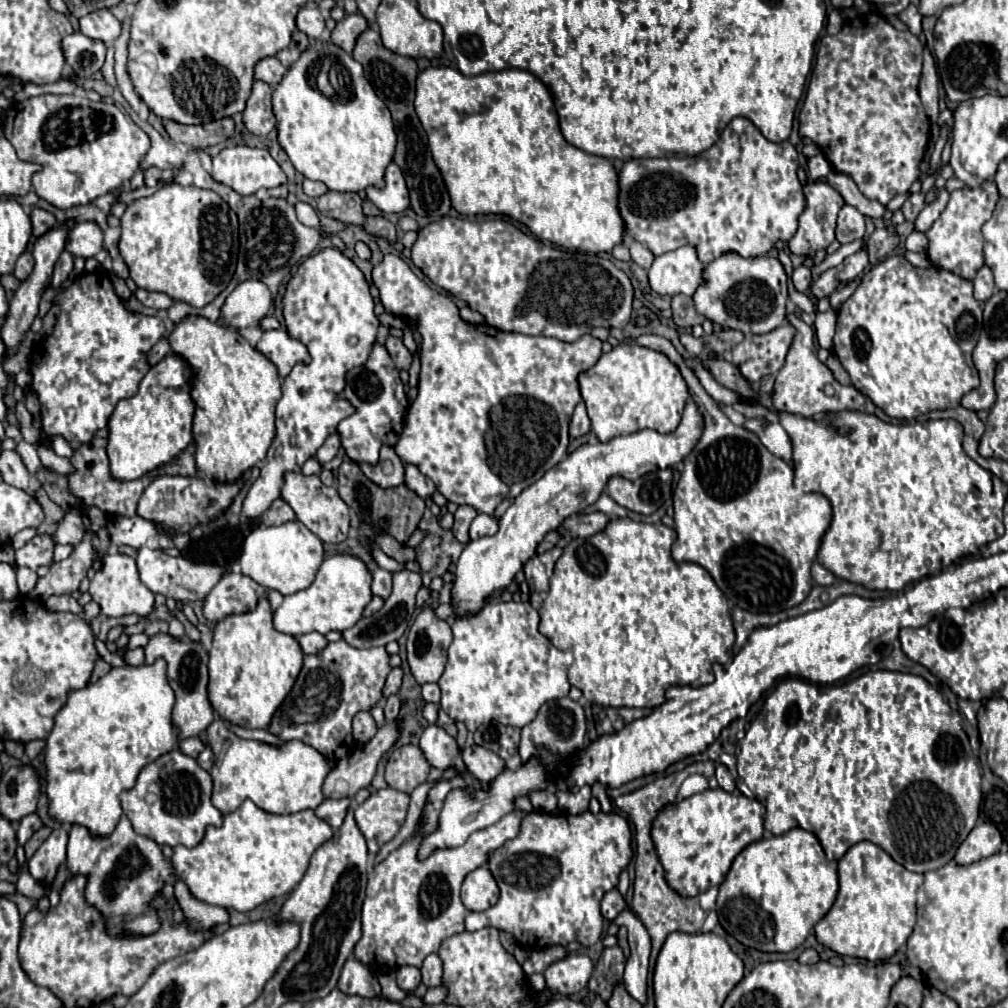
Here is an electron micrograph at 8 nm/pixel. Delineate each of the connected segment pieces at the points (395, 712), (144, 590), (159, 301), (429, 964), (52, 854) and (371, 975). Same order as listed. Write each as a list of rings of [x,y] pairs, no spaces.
[[[393,694],[393,696],[389,696],[387,698],[387,704],[385,704],[385,720],[387,722],[391,722],[391,720],[395,720],[397,716],[399,716],[399,710],[401,710],[401,700],[399,700],[399,696],[397,694]]]
[[[109,552],[103,558],[101,570],[95,572],[91,578],[89,592],[93,600],[101,606],[101,614],[105,616],[127,616],[127,614],[137,614],[137,616],[149,616],[155,610],[155,594],[141,582],[137,564],[131,556],[119,554],[119,552]]]
[[[137,288],[135,292],[137,300],[149,308],[155,308],[155,310],[167,310],[173,300],[167,296],[167,294],[161,294],[161,292],[149,292],[149,290],[143,290],[143,288]]]
[[[429,954],[421,966],[421,974],[423,974],[423,984],[427,988],[433,986],[441,986],[443,984],[443,962],[437,954]]]
[[[59,826],[51,832],[51,836],[39,846],[39,850],[29,860],[29,874],[45,886],[51,884],[57,874],[57,868],[61,866],[61,862],[65,862],[65,848],[67,828]]]
[[[349,956],[349,960],[345,962],[341,976],[339,976],[339,988],[345,994],[355,994],[355,996],[365,996],[365,998],[373,998],[381,994],[381,986],[377,982],[377,976],[371,968],[363,966],[359,960],[355,960],[353,956]]]

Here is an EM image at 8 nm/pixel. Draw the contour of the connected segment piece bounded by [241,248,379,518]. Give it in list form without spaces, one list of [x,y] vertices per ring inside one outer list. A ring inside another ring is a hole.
[[[325,248],[299,264],[295,276],[285,286],[283,318],[287,334],[307,346],[311,360],[309,364],[297,364],[283,382],[283,398],[277,402],[277,436],[267,452],[267,464],[261,468],[259,478],[253,482],[243,500],[241,516],[247,518],[257,518],[261,512],[265,512],[265,508],[269,508],[269,504],[273,504],[273,500],[281,496],[285,472],[301,472],[305,460],[315,458],[317,448],[321,448],[325,438],[337,430],[337,424],[353,414],[353,406],[349,404],[349,400],[339,398],[339,394],[345,390],[345,374],[349,368],[365,364],[379,328],[379,320],[375,316],[375,302],[365,276],[339,248]],[[353,338],[357,338],[357,344],[351,344]]]

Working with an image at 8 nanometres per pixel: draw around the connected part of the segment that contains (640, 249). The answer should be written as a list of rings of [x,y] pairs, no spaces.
[[[631,242],[629,250],[631,250],[631,258],[633,258],[635,264],[639,264],[639,266],[643,266],[643,268],[649,268],[649,266],[651,266],[651,262],[653,262],[655,256],[653,256],[653,254],[649,252],[649,248],[645,248],[641,242]]]

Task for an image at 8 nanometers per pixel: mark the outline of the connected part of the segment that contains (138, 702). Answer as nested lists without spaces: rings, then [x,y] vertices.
[[[161,658],[153,664],[111,668],[97,682],[79,690],[69,690],[67,704],[57,714],[55,728],[45,746],[49,814],[61,824],[81,824],[95,836],[109,836],[121,818],[119,794],[135,786],[143,766],[177,748],[179,732],[171,720],[173,704],[175,692],[167,682],[167,664]]]

